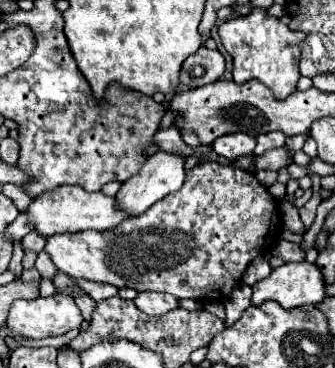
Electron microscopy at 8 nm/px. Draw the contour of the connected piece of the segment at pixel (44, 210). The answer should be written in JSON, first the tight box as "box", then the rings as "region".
{"box":[24,185,126,237],"region":[[[60,185],[52,191],[38,195],[36,199],[32,199],[30,207],[24,213],[28,215],[28,221],[34,227],[34,231],[44,237],[50,237],[56,233],[78,233],[86,229],[106,231],[116,227],[122,219],[126,219],[126,215],[116,209],[114,197],[106,197],[100,191],[88,193],[78,185]]]}

